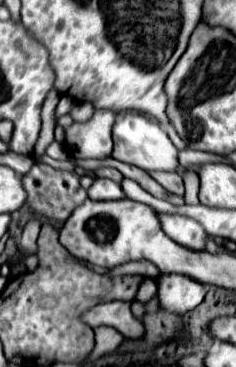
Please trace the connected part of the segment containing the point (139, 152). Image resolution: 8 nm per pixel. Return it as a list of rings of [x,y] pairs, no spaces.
[[[121,111],[113,125],[113,159],[137,165],[147,171],[175,171],[177,169],[177,149],[169,135],[163,131],[159,121],[141,111]]]

